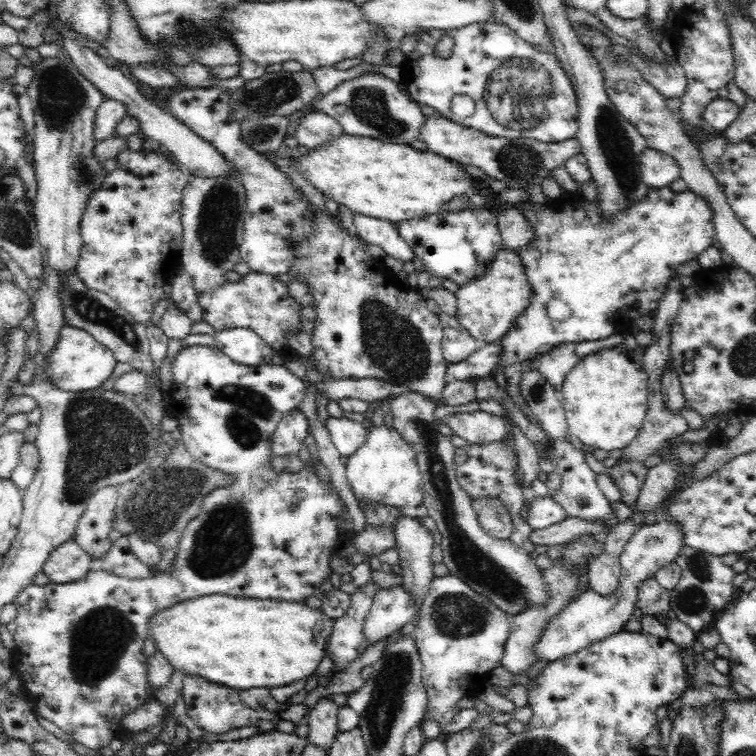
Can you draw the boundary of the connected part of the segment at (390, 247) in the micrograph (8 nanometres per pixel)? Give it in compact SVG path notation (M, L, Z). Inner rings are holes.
M352 213L352 220L356 234L367 244L382 246L386 254L398 260L408 262L414 254L410 245L406 243L398 232L398 227L388 220L372 218L360 213Z

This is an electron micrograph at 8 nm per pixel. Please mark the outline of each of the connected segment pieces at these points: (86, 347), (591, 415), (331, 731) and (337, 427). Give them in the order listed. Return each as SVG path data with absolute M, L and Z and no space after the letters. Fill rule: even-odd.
M61 324L57 332L57 341L45 356L43 369L36 367L35 376L43 378L44 383L50 383L54 389L62 392L86 393L98 388L117 363L111 350L98 344L91 334L69 324Z
M622 342L618 346L590 354L578 361L564 377L559 395L565 408L569 430L583 445L606 451L624 450L640 433L648 413L648 381L643 355L636 355Z
M325 693L320 696L316 708L306 716L308 733L305 741L320 750L329 752L336 736L340 733L336 723L338 706L332 704Z
M331 418L323 422L332 444L338 449L340 457L350 457L366 440L367 428L360 422L347 420L346 418Z

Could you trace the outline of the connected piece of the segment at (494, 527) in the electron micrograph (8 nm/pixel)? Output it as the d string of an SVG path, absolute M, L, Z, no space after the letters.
M496 496L471 499L480 527L494 539L509 539L513 532L513 516L506 503Z

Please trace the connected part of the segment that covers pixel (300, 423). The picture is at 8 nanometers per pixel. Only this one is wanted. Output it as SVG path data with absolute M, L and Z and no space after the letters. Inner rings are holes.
M297 408L285 413L275 431L272 442L273 455L282 457L298 453L308 436L308 418Z

